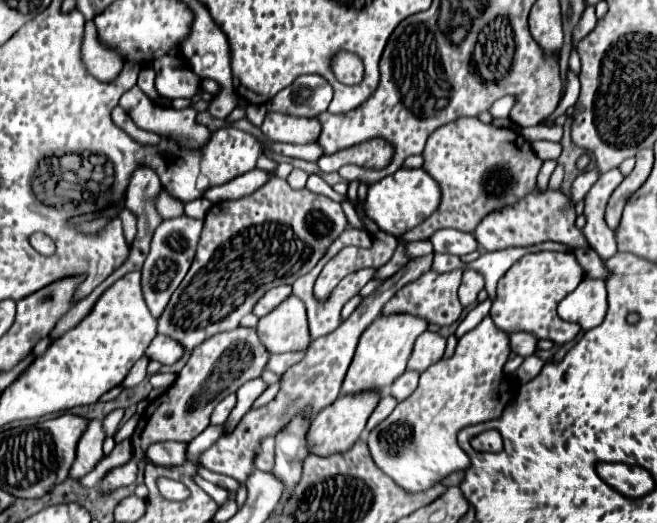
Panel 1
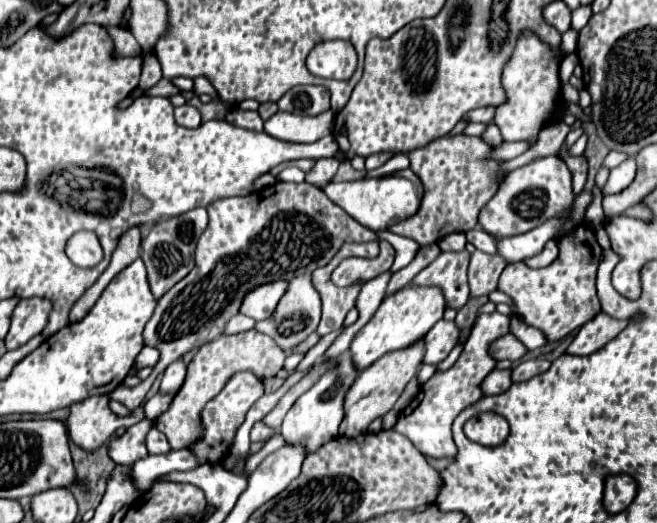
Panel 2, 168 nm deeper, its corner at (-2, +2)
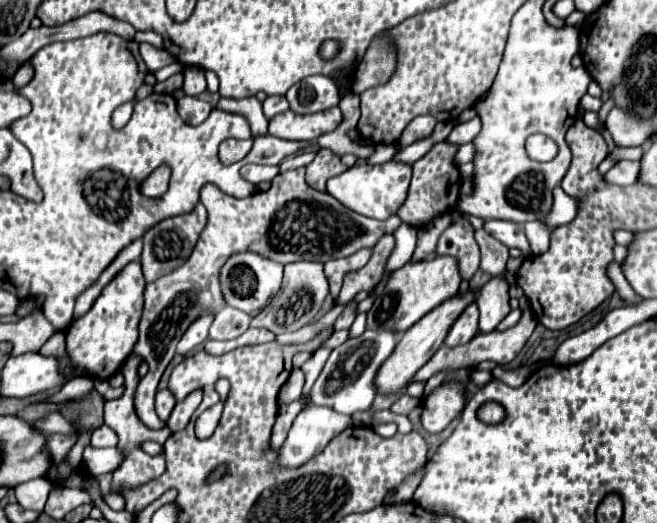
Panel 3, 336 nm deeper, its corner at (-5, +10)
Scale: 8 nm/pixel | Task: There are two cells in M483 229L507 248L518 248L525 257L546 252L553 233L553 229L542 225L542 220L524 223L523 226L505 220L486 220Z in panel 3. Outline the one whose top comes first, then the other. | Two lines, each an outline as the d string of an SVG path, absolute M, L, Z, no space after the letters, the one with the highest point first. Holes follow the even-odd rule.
M486 220L483 229L500 240L507 248L518 248L522 251L525 257L532 256L527 237L524 234L524 227L519 223L505 220Z
M542 220L524 223L523 227L532 255L543 254L549 249L553 229L544 227Z

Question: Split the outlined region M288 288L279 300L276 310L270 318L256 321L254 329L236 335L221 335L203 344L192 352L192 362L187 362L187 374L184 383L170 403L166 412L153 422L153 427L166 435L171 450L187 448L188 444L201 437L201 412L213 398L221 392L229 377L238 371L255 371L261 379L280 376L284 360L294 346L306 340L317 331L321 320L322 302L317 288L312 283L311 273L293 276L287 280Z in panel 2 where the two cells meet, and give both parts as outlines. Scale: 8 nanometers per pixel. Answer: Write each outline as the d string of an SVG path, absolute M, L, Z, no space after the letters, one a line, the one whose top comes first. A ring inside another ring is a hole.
M311 273L293 276L291 280L287 280L287 284L288 288L272 316L266 320L256 321L254 329L267 334L282 350L290 352L294 346L306 340L312 332L317 331L321 320L322 302L317 288L312 283Z
M256 329L244 331L236 335L221 335L203 344L200 349L192 352L192 362L187 362L187 374L184 383L170 403L166 412L153 422L153 427L166 435L171 450L187 448L188 444L201 437L201 412L213 398L221 392L229 377L238 371L255 371L261 379L280 376L283 372L284 360L290 352L282 350L280 346L269 338L267 334L257 332Z

